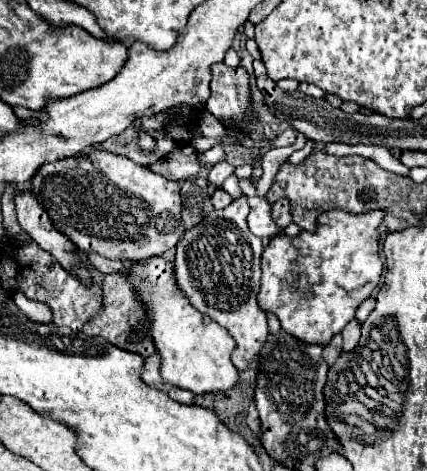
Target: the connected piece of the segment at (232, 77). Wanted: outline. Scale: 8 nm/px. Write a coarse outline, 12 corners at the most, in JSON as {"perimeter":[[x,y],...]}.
{"perimeter":[[211,66],[205,110],[241,130],[251,114],[249,74]]}

